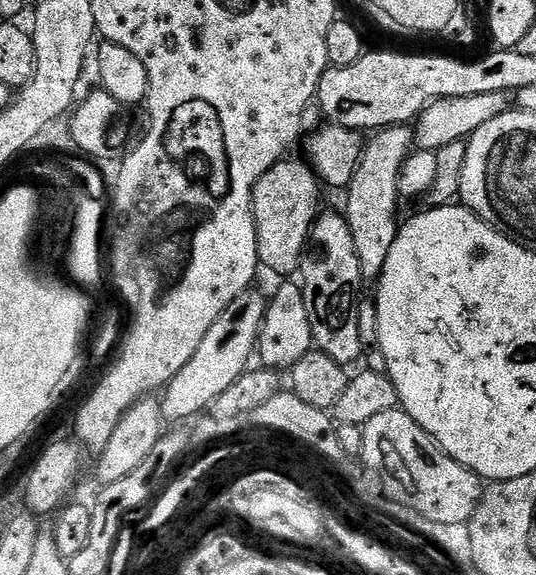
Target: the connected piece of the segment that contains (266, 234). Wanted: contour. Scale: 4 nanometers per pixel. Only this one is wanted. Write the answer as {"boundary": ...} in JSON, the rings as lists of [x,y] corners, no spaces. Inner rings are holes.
{"boundary":[[[287,157],[282,162],[272,165],[260,181],[256,181],[254,186],[254,224],[258,234],[258,261],[263,268],[266,267],[278,277],[290,277],[290,275],[299,270],[302,266],[302,257],[306,254],[306,245],[310,241],[310,230],[314,228],[316,220],[319,218],[318,202],[322,199],[323,184],[317,175],[314,174],[314,168],[307,162],[297,163],[294,157]]]}

